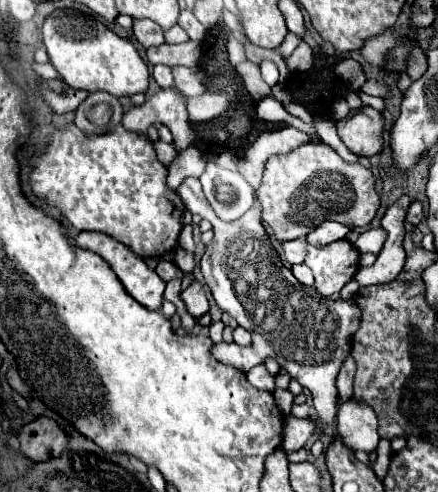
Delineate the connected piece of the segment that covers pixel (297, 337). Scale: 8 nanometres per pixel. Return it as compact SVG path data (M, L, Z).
M186 177L176 193L190 213L198 213L212 225L214 237L206 245L206 251L200 259L200 271L212 291L214 301L254 337L252 347L240 347L236 343L214 343L210 353L224 365L242 371L250 371L266 357L274 357L280 367L290 373L290 377L298 379L300 385L312 393L318 422L312 418L299 419L292 415L284 420L284 451L296 451L304 447L304 443L314 435L316 429L326 429L336 419L336 375L344 359L350 355L350 339L360 325L360 309L352 299L350 303L346 303L342 299L334 301L322 297L314 287L302 285L292 275L292 271L282 265L264 231L262 207L258 201L254 201L252 209L240 219L226 223L220 221L210 207L196 177Z

